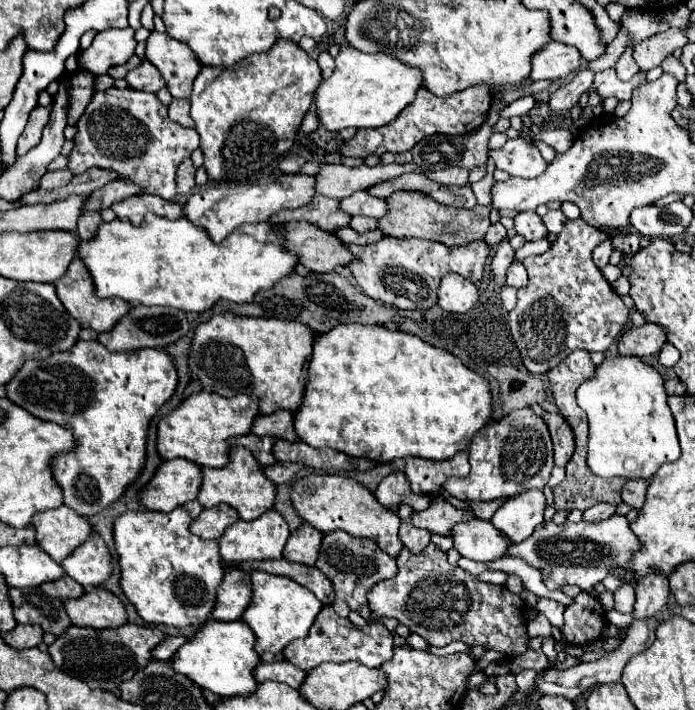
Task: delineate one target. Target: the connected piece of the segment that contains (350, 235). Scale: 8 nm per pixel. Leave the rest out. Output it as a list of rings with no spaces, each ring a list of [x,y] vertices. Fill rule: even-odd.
[[[349,226],[337,228],[337,230],[333,230],[333,234],[345,244],[371,244],[371,242],[377,242],[379,238],[383,238],[383,232],[379,232],[379,230],[373,230],[373,232],[367,232],[367,234],[359,234],[359,232],[351,230]]]

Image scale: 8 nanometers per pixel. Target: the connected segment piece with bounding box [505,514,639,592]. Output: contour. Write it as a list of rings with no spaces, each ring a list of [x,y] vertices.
[[[611,516],[597,524],[587,522],[565,522],[557,526],[555,522],[543,522],[531,538],[521,542],[519,546],[509,546],[507,556],[517,556],[527,564],[535,566],[541,572],[549,574],[545,586],[549,590],[559,590],[565,584],[577,584],[581,590],[591,592],[595,584],[599,584],[609,572],[617,566],[627,570],[627,558],[631,558],[631,546],[639,546],[635,542],[635,534],[629,532],[629,522],[625,516]]]

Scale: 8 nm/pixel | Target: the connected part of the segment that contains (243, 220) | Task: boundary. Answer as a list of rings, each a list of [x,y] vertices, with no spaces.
[[[283,174],[281,178],[263,176],[261,180],[253,184],[243,184],[243,186],[199,188],[187,198],[183,206],[183,216],[189,222],[195,222],[197,226],[201,226],[213,242],[221,242],[227,234],[231,234],[241,224],[247,224],[247,222],[259,224],[259,222],[265,222],[269,216],[277,214],[279,210],[301,208],[305,206],[305,202],[311,202],[311,196],[315,196],[313,176],[303,176],[303,174]]]

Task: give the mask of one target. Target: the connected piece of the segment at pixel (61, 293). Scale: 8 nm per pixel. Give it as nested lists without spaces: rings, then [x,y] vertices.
[[[73,258],[73,262],[69,264],[67,272],[63,274],[63,278],[53,282],[57,296],[61,300],[61,304],[65,306],[65,310],[79,322],[79,326],[83,328],[93,328],[95,332],[105,332],[107,328],[115,326],[115,322],[131,308],[127,306],[127,302],[119,302],[119,298],[95,298],[95,286],[91,282],[91,276],[87,274],[85,266]]]

